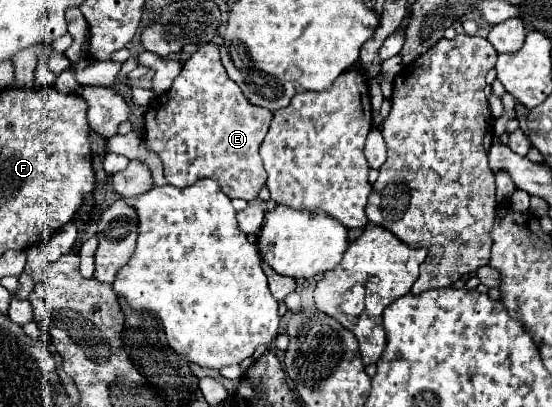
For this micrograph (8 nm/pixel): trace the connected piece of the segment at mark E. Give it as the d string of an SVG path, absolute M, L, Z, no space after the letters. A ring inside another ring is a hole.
M214 43L200 45L198 51L184 63L180 75L174 79L174 85L154 97L144 115L144 137L148 139L148 147L154 149L164 163L164 177L174 187L186 187L202 177L214 179L220 189L230 197L240 199L256 199L260 187L266 183L266 171L262 159L258 155L258 147L270 127L272 111L266 107L252 105L242 89L228 77L226 69L220 61L220 49Z

